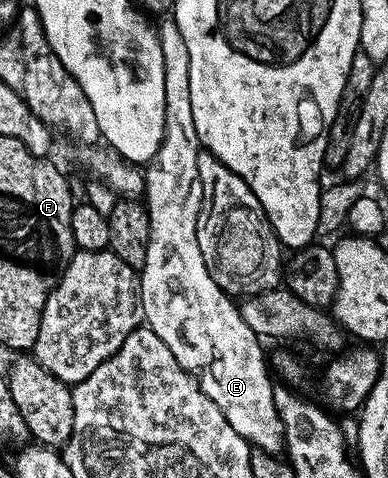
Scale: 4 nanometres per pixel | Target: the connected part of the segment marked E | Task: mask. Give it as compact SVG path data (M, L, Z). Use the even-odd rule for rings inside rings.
M166 17L162 24L157 24L158 40L160 41L160 49L164 57L164 137L160 149L155 153L152 162L145 168L146 189L144 192L144 202L146 212L150 218L150 236L148 237L148 257L146 263L140 269L140 286L142 288L142 318L145 326L152 329L152 333L156 333L156 337L160 337L160 341L164 341L164 345L168 345L168 349L172 349L172 357L176 357L176 361L181 367L194 376L198 380L200 389L204 393L208 393L208 397L212 397L212 401L216 401L216 405L220 409L220 413L224 413L224 417L228 417L228 425L232 425L232 429L236 429L236 433L240 433L240 437L244 437L251 448L259 451L269 451L278 453L283 450L284 440L282 437L282 422L278 416L278 410L273 403L273 391L275 384L270 383L270 371L268 366L268 355L262 352L263 340L256 333L252 333L252 329L248 329L247 323L244 321L239 304L235 302L231 296L220 289L220 285L216 285L216 281L212 281L212 277L208 273L208 265L204 265L204 253L200 253L200 241L196 241L196 233L198 232L198 218L200 217L200 209L202 208L202 190L200 189L200 177L198 176L198 152L200 144L198 134L196 133L196 121L192 121L192 89L188 89L188 73L190 66L188 65L188 44L184 42L184 37L180 37L180 29L176 25L173 17Z

